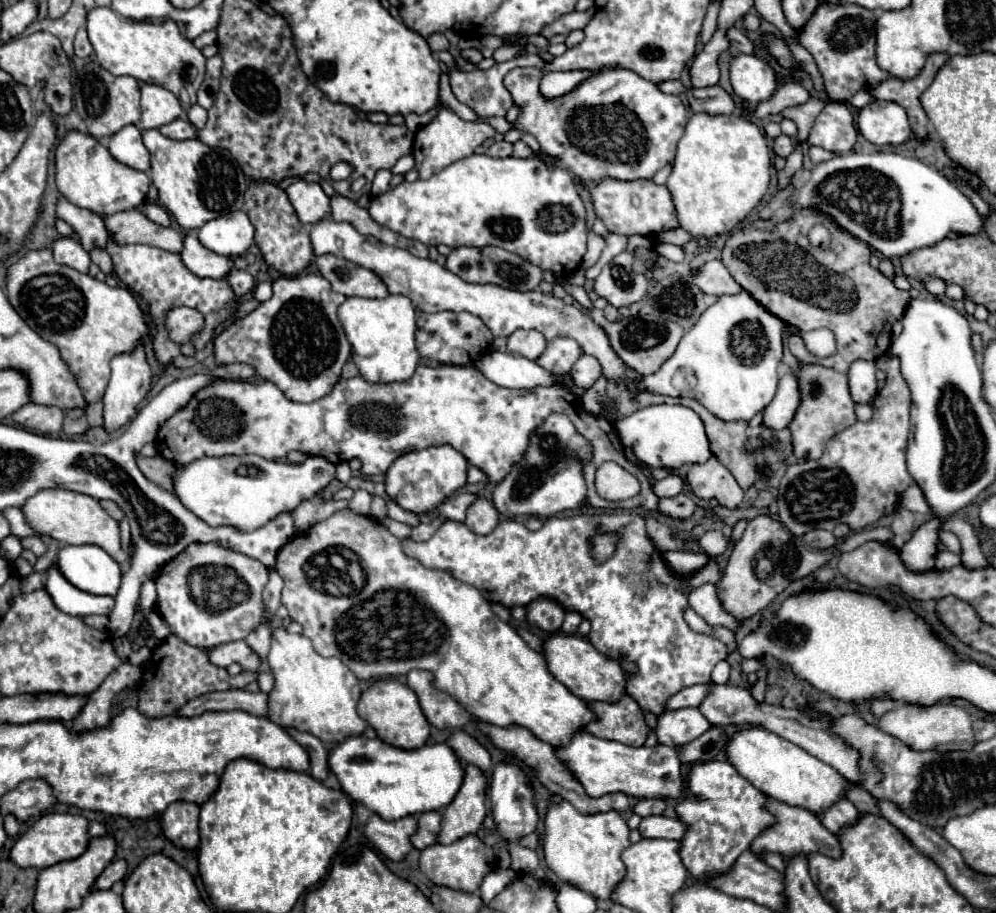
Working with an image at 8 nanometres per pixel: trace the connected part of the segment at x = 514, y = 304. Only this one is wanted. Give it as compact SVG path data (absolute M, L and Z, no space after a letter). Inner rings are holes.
M331 217L321 219L311 229L311 243L315 255L333 253L345 259L351 259L353 263L359 263L361 267L373 269L389 287L389 293L399 293L411 299L417 311L423 313L437 313L437 311L467 311L479 319L491 329L495 337L507 337L515 329L537 329L545 335L547 341L557 337L571 337L579 343L581 351L585 355L593 355L601 363L603 377L609 383L637 383L641 381L641 375L629 369L615 349L609 345L607 333L577 305L567 305L563 299L557 299L553 293L543 293L539 289L531 291L515 291L505 289L499 285L477 285L467 283L455 273L451 273L447 267L439 265L431 259L421 259L411 255L407 249L389 247L375 237L361 235L351 227L351 223L335 223Z

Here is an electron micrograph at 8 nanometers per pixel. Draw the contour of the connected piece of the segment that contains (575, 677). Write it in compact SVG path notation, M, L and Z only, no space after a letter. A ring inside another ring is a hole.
M555 635L545 641L543 655L547 659L547 665L549 665L549 671L553 673L553 677L559 683L563 683L573 695L577 695L589 703L595 703L595 701L615 703L623 695L627 695L625 687L627 687L629 675L621 669L621 665L615 659L601 655L585 637Z

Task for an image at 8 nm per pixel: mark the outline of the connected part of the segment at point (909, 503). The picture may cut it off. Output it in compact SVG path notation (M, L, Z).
M911 485L911 487L903 493L901 505L903 505L905 509L913 511L913 513L921 513L921 515L929 515L929 513L931 513L931 509L929 509L927 501L923 499L923 493L921 493L921 489L919 489L917 485Z

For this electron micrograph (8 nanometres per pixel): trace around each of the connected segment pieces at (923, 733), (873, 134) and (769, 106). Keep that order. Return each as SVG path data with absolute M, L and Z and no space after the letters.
M899 703L895 709L891 709L879 719L879 729L889 735L895 735L899 741L907 743L911 749L921 749L921 751L971 749L975 745L969 713L963 707L957 707L951 703L937 703L935 707L915 707L909 703Z
M873 101L859 111L857 129L875 145L899 145L911 137L907 113L891 101Z
M787 83L787 85L781 85L775 95L769 99L769 101L763 101L755 107L753 115L755 117L767 117L771 113L779 113L783 111L785 107L793 107L793 105L801 105L809 99L809 93L801 87L801 85L795 85L795 83Z

